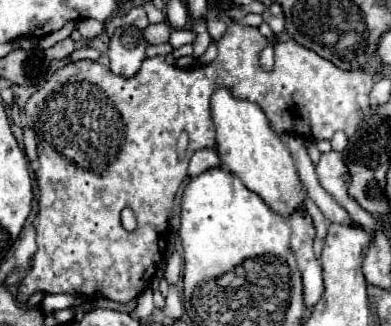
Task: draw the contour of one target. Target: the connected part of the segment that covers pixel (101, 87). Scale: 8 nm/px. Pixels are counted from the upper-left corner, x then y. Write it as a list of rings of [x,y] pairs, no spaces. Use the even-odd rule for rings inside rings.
[[[231,22],[227,26],[227,32],[225,36],[217,42],[217,58],[211,62],[211,64],[203,64],[203,66],[191,66],[191,68],[177,68],[175,64],[167,64],[165,62],[165,56],[155,56],[155,58],[147,58],[139,72],[131,78],[123,78],[123,76],[117,76],[109,70],[107,66],[107,58],[99,58],[99,60],[77,60],[77,62],[71,62],[63,68],[59,68],[47,82],[45,86],[41,86],[27,102],[25,106],[25,114],[27,114],[27,124],[35,130],[37,134],[37,156],[39,156],[39,168],[35,172],[37,176],[37,184],[39,184],[39,192],[41,192],[41,198],[39,198],[39,220],[37,220],[37,254],[35,254],[35,262],[29,270],[29,274],[23,278],[21,286],[19,286],[19,294],[17,294],[17,300],[19,302],[27,302],[31,298],[31,294],[35,292],[43,292],[43,294],[79,294],[79,296],[103,296],[103,298],[109,298],[113,302],[119,302],[119,304],[127,304],[131,302],[133,298],[137,298],[151,282],[159,262],[163,260],[163,250],[167,246],[167,236],[169,236],[169,212],[173,208],[173,200],[175,200],[175,194],[181,186],[181,182],[187,178],[187,166],[189,166],[189,160],[193,156],[195,150],[199,148],[215,148],[215,128],[213,128],[213,120],[211,120],[211,96],[215,90],[219,88],[227,88],[235,98],[239,100],[247,100],[247,102],[253,102],[257,104],[265,114],[267,118],[271,120],[271,128],[275,132],[289,132],[289,134],[297,134],[297,136],[305,136],[305,138],[311,138],[315,142],[319,140],[331,140],[335,132],[343,130],[347,136],[353,136],[353,132],[357,130],[357,126],[361,124],[363,116],[367,114],[367,108],[369,108],[369,90],[373,86],[373,78],[371,78],[371,72],[365,68],[365,70],[359,70],[359,72],[345,72],[345,70],[337,70],[337,66],[333,66],[331,62],[325,62],[323,58],[317,58],[317,54],[313,54],[311,50],[305,50],[303,46],[297,46],[297,42],[293,40],[287,40],[287,42],[279,42],[275,44],[275,66],[271,72],[265,72],[261,66],[259,66],[259,52],[269,46],[269,40],[265,36],[259,34],[257,28],[249,28],[249,26],[241,26],[239,22]],[[181,132],[187,132],[189,134],[189,148],[187,148],[187,154],[183,160],[177,158],[177,152],[175,152],[175,146],[177,146],[177,138]],[[123,208],[131,208],[137,216],[137,228],[133,232],[127,232],[123,230],[121,222],[119,222],[119,212]]]

